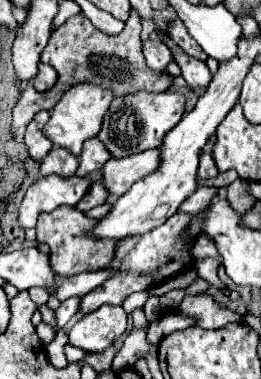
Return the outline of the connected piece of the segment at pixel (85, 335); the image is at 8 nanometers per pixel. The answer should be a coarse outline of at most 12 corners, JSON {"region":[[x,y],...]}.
{"region":[[122,306],[86,314],[68,334],[72,346],[102,352],[126,332]]}

